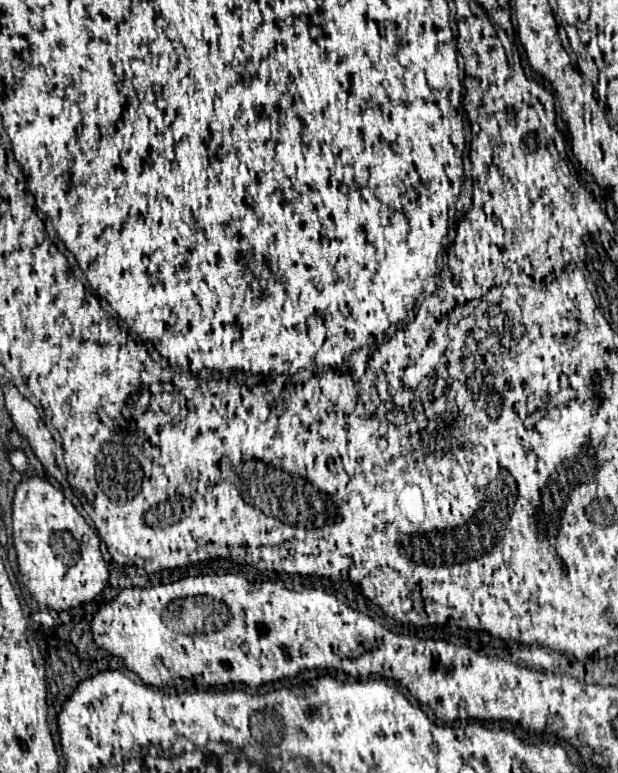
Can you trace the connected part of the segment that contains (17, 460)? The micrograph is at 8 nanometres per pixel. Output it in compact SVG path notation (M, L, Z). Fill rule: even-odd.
M12 450L12 452L10 452L10 462L12 462L12 466L14 466L18 472L24 472L26 466L28 466L26 454L24 454L22 450Z

